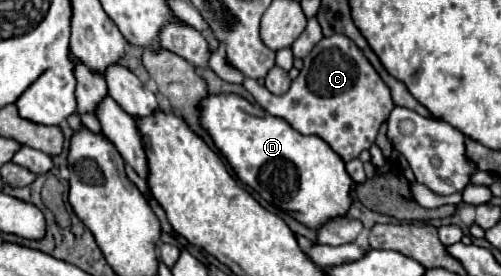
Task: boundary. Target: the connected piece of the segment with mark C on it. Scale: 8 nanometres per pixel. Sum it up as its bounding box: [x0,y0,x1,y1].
[243,34,395,162]

